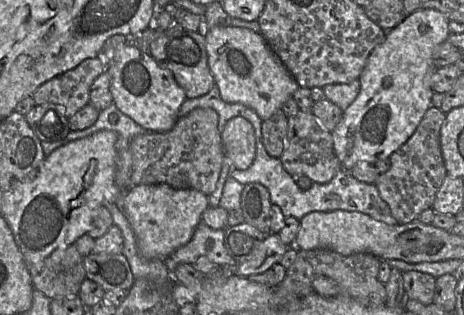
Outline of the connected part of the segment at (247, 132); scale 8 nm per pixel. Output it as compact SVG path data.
M233 117L222 131L225 155L236 169L248 169L256 156L255 130L244 117Z

